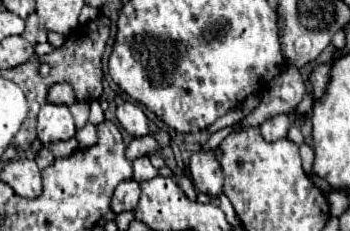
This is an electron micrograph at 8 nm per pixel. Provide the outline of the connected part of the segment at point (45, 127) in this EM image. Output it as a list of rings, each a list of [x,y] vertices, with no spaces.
[[[45,103],[39,109],[39,121],[37,121],[37,137],[43,145],[67,141],[75,135],[73,115],[69,113],[67,105],[53,105]]]

